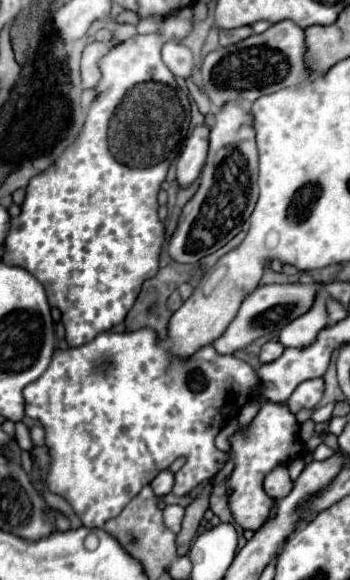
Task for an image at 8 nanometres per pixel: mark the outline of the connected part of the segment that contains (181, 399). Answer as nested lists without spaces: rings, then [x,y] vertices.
[[[143,327],[143,329],[137,329],[137,331],[129,331],[129,333],[113,333],[113,331],[105,331],[105,333],[99,333],[93,341],[85,343],[85,345],[79,345],[79,347],[67,347],[67,349],[57,349],[53,353],[53,359],[47,367],[47,371],[37,379],[33,381],[31,385],[27,385],[23,389],[23,399],[25,399],[25,415],[39,421],[45,429],[45,447],[49,451],[49,469],[47,469],[47,475],[45,475],[45,483],[47,483],[47,489],[51,493],[57,493],[61,497],[67,499],[67,503],[73,507],[75,515],[83,521],[85,527],[93,529],[93,527],[103,527],[109,519],[117,517],[123,507],[141,491],[141,487],[149,485],[159,471],[167,469],[175,459],[179,457],[187,457],[187,463],[183,465],[181,471],[177,471],[175,475],[175,487],[173,487],[173,493],[175,495],[187,495],[193,487],[197,487],[199,483],[203,483],[205,479],[211,479],[213,475],[217,475],[217,471],[225,465],[225,461],[229,459],[227,453],[219,451],[215,447],[215,437],[221,429],[221,425],[229,419],[233,419],[237,415],[237,411],[251,401],[251,395],[259,395],[259,381],[257,381],[257,375],[255,371],[241,359],[233,357],[233,355],[221,355],[217,353],[211,345],[207,347],[201,347],[195,355],[191,355],[189,359],[181,361],[177,359],[171,351],[163,349],[161,343],[159,343],[159,337],[157,333],[151,329],[151,327]]]

